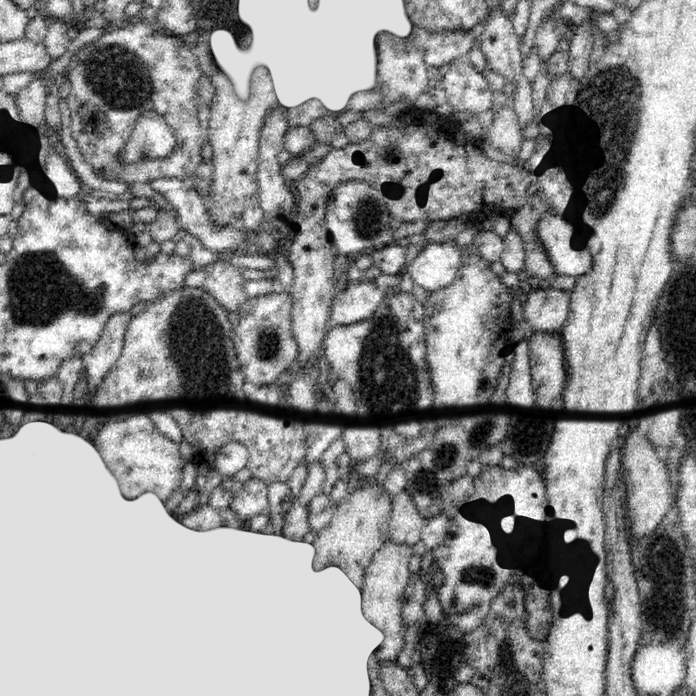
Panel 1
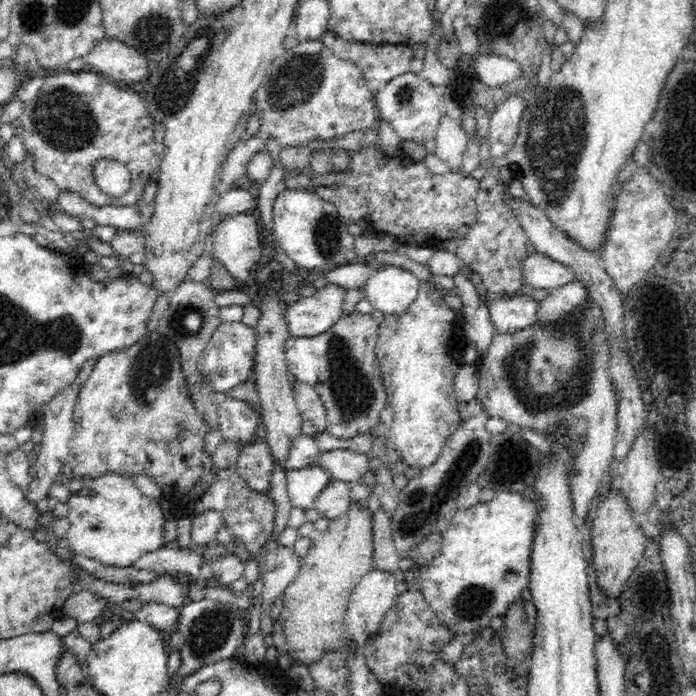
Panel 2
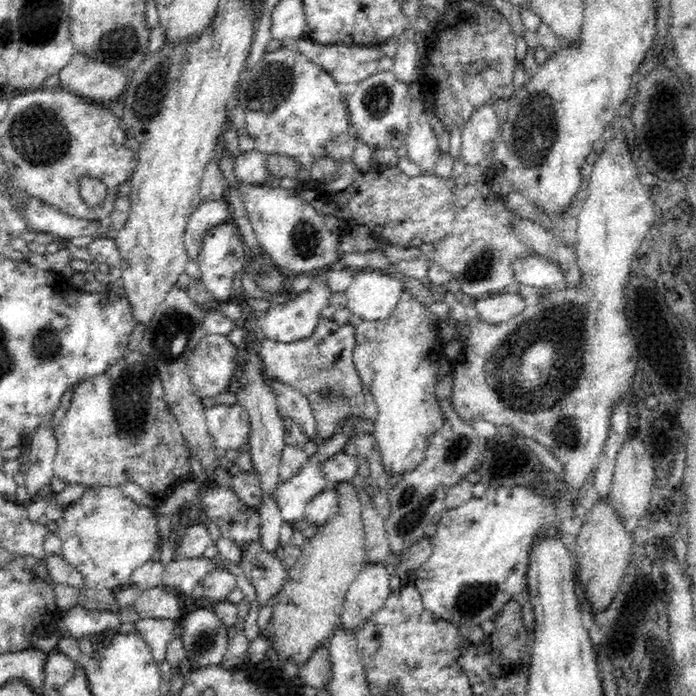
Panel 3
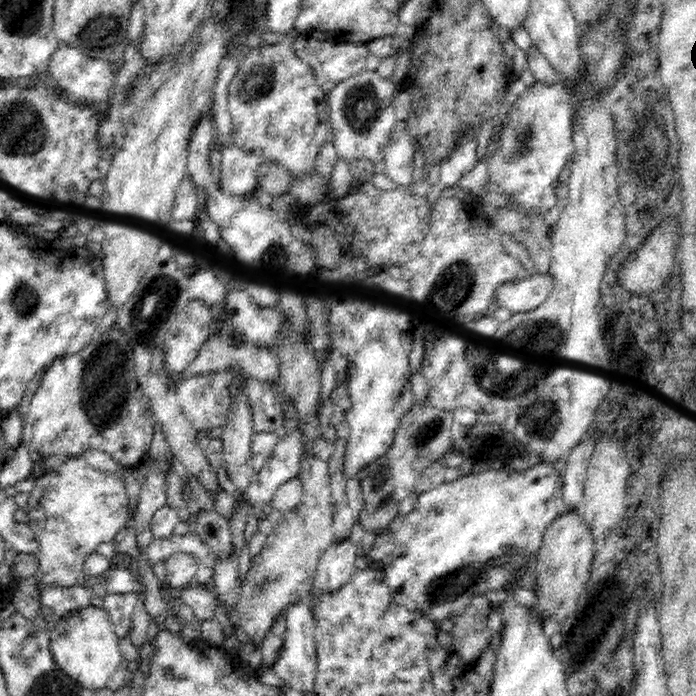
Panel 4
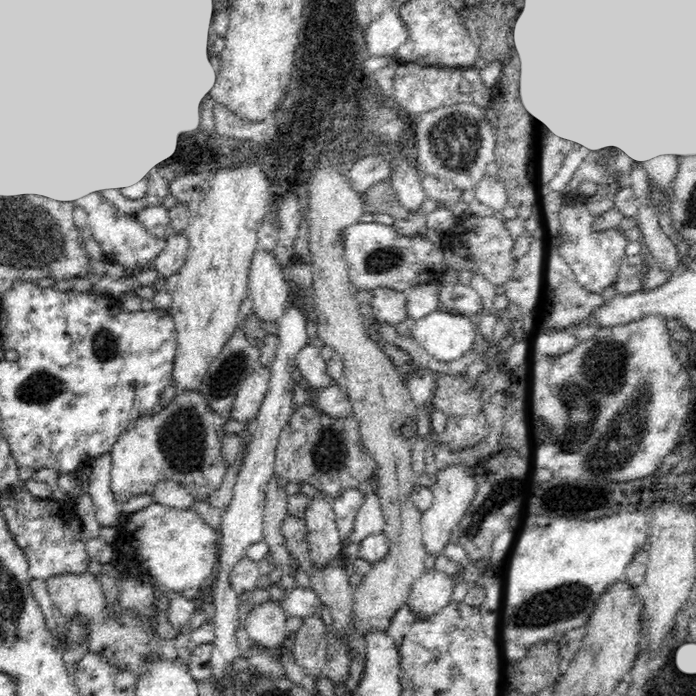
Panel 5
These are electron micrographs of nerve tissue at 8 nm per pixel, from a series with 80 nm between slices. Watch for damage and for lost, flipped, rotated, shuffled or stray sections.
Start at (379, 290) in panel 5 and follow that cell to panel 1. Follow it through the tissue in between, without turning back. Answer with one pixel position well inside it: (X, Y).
(357, 302)

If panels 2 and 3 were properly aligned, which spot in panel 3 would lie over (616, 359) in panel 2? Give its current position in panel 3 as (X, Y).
(599, 354)

